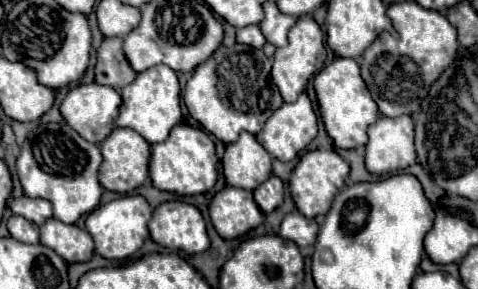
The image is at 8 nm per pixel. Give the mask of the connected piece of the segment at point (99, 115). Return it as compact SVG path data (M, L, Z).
M97 83L77 85L63 99L61 115L67 121L67 125L71 129L75 129L85 141L101 143L103 139L109 137L109 133L115 127L115 117L119 113L119 105L121 105L121 95L113 87L105 87L105 85L97 85Z

